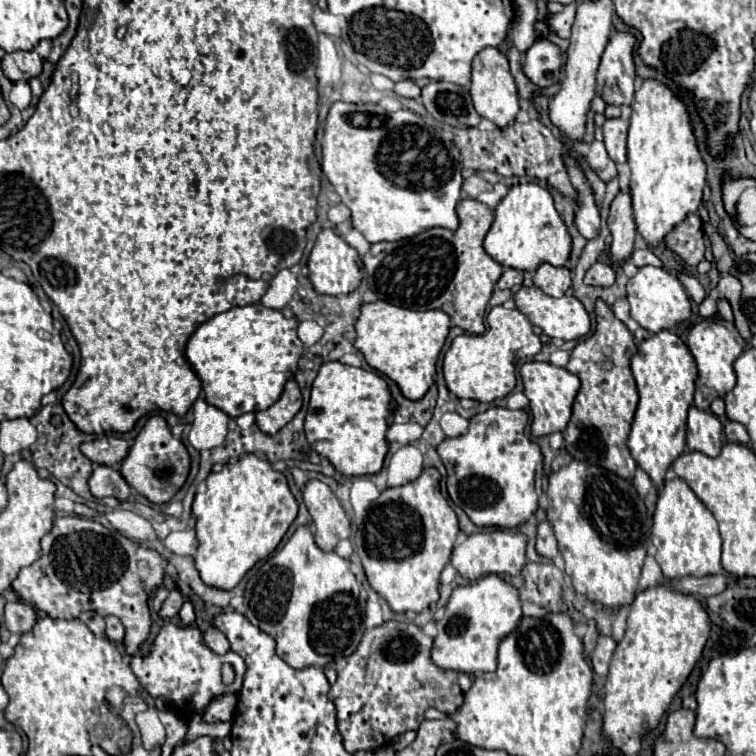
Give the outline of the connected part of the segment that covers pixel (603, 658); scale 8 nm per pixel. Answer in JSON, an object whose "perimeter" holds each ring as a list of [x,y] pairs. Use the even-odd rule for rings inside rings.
{"perimeter":[[[599,635],[597,647],[595,647],[593,657],[591,657],[591,665],[593,665],[593,671],[597,675],[605,677],[609,673],[609,665],[611,665],[611,657],[615,653],[615,647],[617,647],[617,643],[611,637]]]}

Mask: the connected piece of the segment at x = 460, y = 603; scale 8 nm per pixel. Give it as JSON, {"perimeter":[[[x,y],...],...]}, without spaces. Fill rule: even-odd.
{"perimeter":[[[485,575],[479,581],[455,587],[445,615],[437,621],[439,635],[431,651],[431,659],[441,669],[453,669],[461,673],[495,671],[497,669],[497,647],[505,635],[511,635],[521,623],[521,593],[517,587],[503,581],[499,575]]]}

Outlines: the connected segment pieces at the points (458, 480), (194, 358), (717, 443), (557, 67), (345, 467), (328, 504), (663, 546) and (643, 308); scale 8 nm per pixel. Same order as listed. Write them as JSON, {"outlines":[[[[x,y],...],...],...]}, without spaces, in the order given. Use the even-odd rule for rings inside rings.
{"outlines":[[[[491,407],[471,417],[469,431],[459,437],[447,437],[437,453],[447,469],[447,493],[477,527],[515,529],[537,511],[535,471],[543,465],[543,453],[537,443],[525,435],[527,411]]],[[[261,303],[233,307],[205,321],[191,335],[185,351],[191,369],[201,379],[205,399],[229,417],[271,407],[287,379],[297,371],[297,361],[305,349],[297,337],[297,325],[295,317],[287,319],[281,311]]],[[[697,407],[689,409],[687,447],[691,451],[699,451],[709,457],[719,455],[721,447],[723,447],[721,433],[723,433],[723,427],[711,411],[701,411]]],[[[537,39],[533,47],[525,53],[523,73],[537,87],[549,87],[559,81],[561,71],[561,51],[549,39]]],[[[329,361],[323,363],[313,387],[311,387],[311,399],[307,407],[307,417],[305,417],[305,435],[309,445],[323,457],[331,461],[331,465],[345,477],[361,477],[361,475],[375,475],[381,471],[385,455],[389,451],[389,441],[385,439],[387,429],[389,429],[389,415],[395,411],[395,401],[389,393],[387,381],[367,369],[343,365],[339,361]]],[[[309,481],[303,489],[303,501],[315,523],[315,543],[323,551],[333,551],[341,539],[349,539],[351,523],[325,483]]],[[[675,477],[665,481],[659,489],[659,499],[653,513],[651,541],[657,547],[655,559],[665,575],[665,579],[681,577],[705,577],[721,573],[721,537],[713,513],[697,499],[689,485]]],[[[651,265],[641,267],[637,275],[631,277],[627,283],[627,301],[631,305],[633,319],[651,333],[657,333],[661,329],[671,329],[675,323],[681,323],[691,315],[689,295],[685,293],[681,281],[663,267],[651,267]]]]}

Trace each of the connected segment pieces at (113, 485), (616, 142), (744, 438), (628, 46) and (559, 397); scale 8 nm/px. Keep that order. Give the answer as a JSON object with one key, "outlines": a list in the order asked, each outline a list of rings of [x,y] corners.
{"outlines":[[[[95,465],[91,479],[89,479],[89,489],[97,499],[103,497],[117,497],[119,501],[125,501],[131,493],[131,487],[123,479],[123,475],[107,465]]],[[[621,117],[607,119],[603,123],[605,147],[607,147],[609,157],[615,163],[625,163],[627,161],[627,129],[629,129],[629,123]]],[[[729,421],[725,425],[725,437],[727,437],[727,441],[733,441],[733,443],[743,443],[743,445],[749,443],[747,429],[741,423],[735,423],[735,421]]],[[[615,33],[605,47],[597,69],[597,91],[605,103],[631,105],[635,93],[635,63],[633,63],[635,37]]],[[[527,361],[519,373],[521,373],[525,395],[529,397],[529,407],[533,413],[531,433],[535,437],[541,437],[541,435],[551,435],[555,431],[563,431],[571,419],[571,407],[577,397],[577,391],[581,389],[581,381],[577,379],[577,375],[569,373],[563,367],[543,363],[543,361]]]]}

